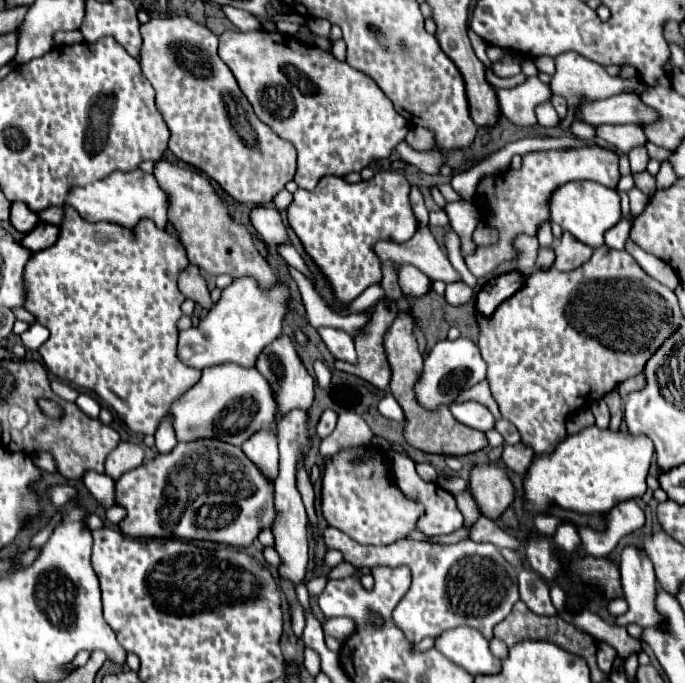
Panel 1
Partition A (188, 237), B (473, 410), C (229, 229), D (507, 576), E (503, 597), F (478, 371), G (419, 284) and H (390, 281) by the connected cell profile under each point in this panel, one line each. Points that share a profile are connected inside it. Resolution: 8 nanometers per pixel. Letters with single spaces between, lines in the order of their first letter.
A C
B
D E
F
G
H

